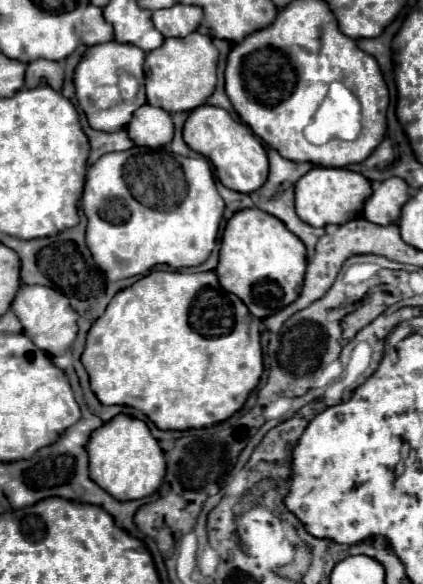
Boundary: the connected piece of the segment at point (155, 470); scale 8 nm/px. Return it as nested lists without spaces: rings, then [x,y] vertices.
[[[116,415],[112,421],[98,427],[86,445],[90,455],[90,477],[106,493],[118,497],[118,501],[132,501],[152,495],[166,473],[164,451],[152,437],[148,425],[128,415]]]

